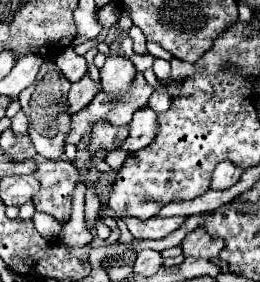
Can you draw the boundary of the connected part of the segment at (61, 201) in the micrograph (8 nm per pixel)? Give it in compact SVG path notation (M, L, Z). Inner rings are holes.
M44 161L34 177L40 183L40 191L34 195L36 211L52 215L58 223L70 219L72 191L76 187L78 171L70 161Z

